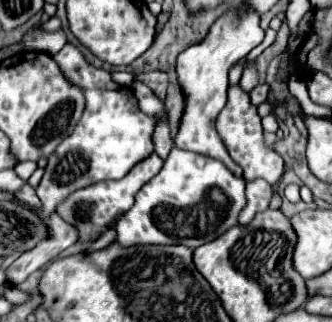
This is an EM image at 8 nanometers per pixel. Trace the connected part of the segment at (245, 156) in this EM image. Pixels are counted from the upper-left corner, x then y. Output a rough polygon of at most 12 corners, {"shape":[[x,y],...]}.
{"shape":[[238,85],[216,119],[246,179],[272,187],[282,159],[264,143],[260,115]]}

